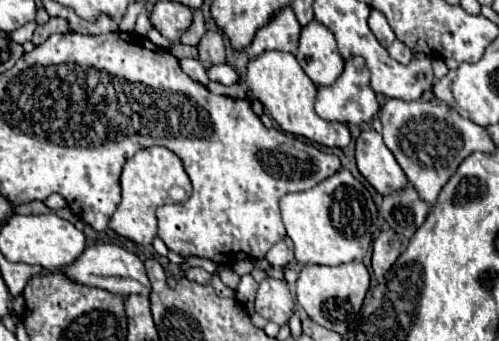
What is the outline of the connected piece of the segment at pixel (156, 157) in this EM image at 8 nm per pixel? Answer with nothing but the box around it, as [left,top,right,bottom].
[109,147,191,245]

